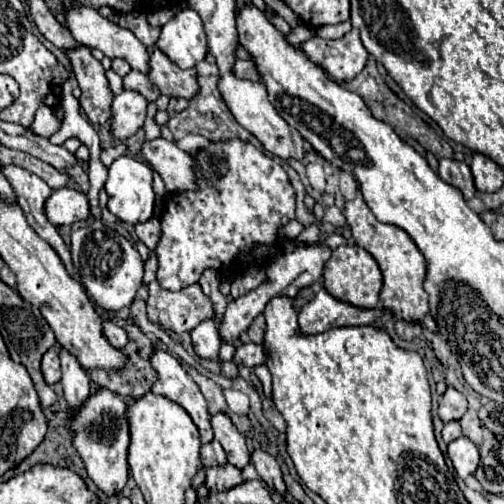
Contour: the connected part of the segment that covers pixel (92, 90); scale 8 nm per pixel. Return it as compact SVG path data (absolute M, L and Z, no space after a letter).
M87 46L71 50L67 52L67 56L71 60L75 78L79 78L79 88L83 90L79 98L83 112L87 114L91 124L105 124L111 118L113 102L113 92L109 88L105 68L91 56L91 50Z

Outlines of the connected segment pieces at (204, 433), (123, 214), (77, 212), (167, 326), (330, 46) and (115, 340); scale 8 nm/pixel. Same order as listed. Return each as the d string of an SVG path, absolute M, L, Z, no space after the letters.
M155 346L151 354L151 368L155 370L155 382L151 392L181 404L191 420L197 424L201 432L201 442L209 442L213 438L213 430L205 398L193 378L183 370L181 362L163 348Z
M119 156L111 166L109 166L109 176L105 182L105 190L109 194L109 212L121 218L123 222L129 224L139 224L151 218L153 214L153 170L149 164L141 162L139 158L129 158L129 156Z
M73 188L55 190L45 204L45 214L49 222L55 226L87 220L91 216L89 198L85 192L79 192Z
M151 282L147 298L147 314L163 330L189 332L201 320L213 318L213 304L199 284L191 284L179 292L169 292Z
M351 30L339 40L325 40L319 36L309 38L301 44L305 54L319 66L327 70L327 74L337 82L353 80L367 64L369 52L361 44L359 30Z
M103 322L103 336L109 340L111 346L115 348L123 348L127 344L127 334L121 326L113 324L113 322Z

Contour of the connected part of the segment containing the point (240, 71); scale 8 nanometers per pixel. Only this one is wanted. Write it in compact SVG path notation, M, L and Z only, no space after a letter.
M237 60L233 64L233 74L237 78L245 78L245 80L259 80L259 74L257 74L251 60Z

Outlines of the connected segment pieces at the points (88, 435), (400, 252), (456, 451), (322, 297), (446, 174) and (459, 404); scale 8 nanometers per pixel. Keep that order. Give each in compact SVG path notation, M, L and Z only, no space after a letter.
M101 388L95 396L87 400L87 406L83 406L83 410L75 418L67 420L67 424L73 434L73 446L79 452L89 478L103 494L119 494L125 488L129 476L129 426L125 418L125 402L115 392Z
M357 194L355 200L349 200L343 210L347 224L351 226L353 240L357 246L365 248L379 264L383 272L383 288L381 288L381 306L389 310L393 316L405 322L423 322L423 318L429 314L427 304L427 292L423 290L423 278L425 278L425 258L419 254L419 248L415 242L411 242L409 234L397 226L379 222L369 206L365 204L363 196Z
M461 436L449 444L449 458L455 466L455 472L461 478L467 478L477 470L479 464L479 446L469 438Z
M325 288L317 290L315 298L299 310L299 332L303 336L321 334L337 326L367 326L373 324L385 310L359 310L335 300Z
M443 158L439 160L439 176L441 180L445 180L447 184L459 188L465 196L465 200L473 198L477 194L475 182L473 182L473 174L471 168L465 162L457 162L453 158Z
M453 386L447 388L447 392L441 396L439 402L439 418L443 422L461 420L461 416L467 412L467 398L463 392L455 390Z

